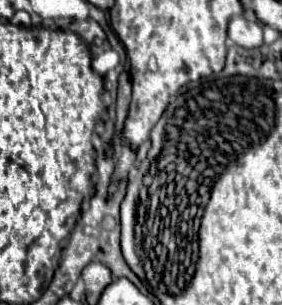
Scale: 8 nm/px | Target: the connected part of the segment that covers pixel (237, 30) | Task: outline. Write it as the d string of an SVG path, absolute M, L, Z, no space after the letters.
M232 17L228 23L228 37L246 49L262 45L262 25L256 21L246 21L244 17Z

